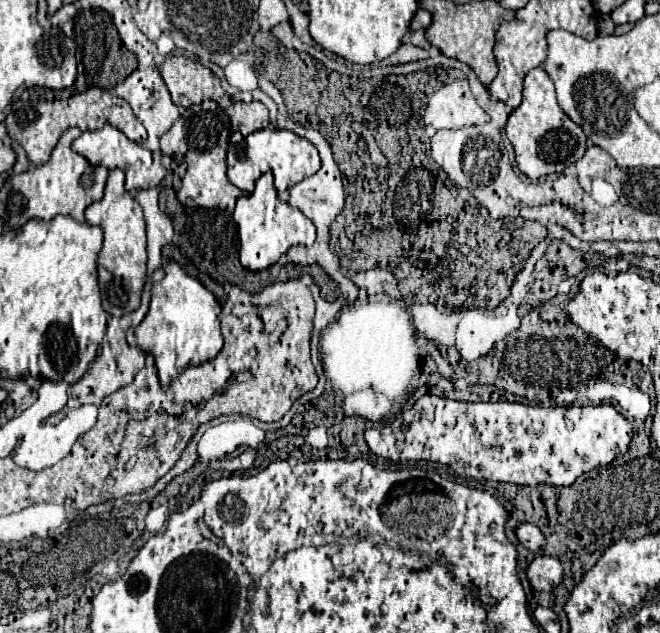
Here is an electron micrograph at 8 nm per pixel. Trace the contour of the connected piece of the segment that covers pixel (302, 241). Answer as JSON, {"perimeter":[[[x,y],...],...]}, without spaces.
{"perimeter":[[[264,173],[256,181],[256,187],[250,195],[242,195],[236,201],[234,221],[238,225],[238,237],[240,237],[240,263],[248,271],[268,269],[290,247],[294,247],[294,245],[310,247],[316,239],[314,223],[302,211],[292,209],[288,203],[278,199],[270,173]]]}

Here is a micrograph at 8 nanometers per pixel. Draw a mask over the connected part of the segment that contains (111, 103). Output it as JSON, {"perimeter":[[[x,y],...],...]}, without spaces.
{"perimeter":[[[92,87],[78,95],[72,95],[68,101],[38,101],[38,103],[16,101],[10,105],[10,113],[6,115],[4,123],[6,123],[8,135],[16,143],[22,145],[22,149],[26,151],[32,165],[46,163],[50,159],[50,153],[52,153],[56,141],[60,139],[62,131],[66,131],[72,125],[80,127],[82,131],[96,131],[96,129],[102,129],[106,123],[110,123],[112,127],[120,129],[134,143],[142,143],[146,139],[146,129],[136,119],[130,105],[124,99],[112,95],[110,91],[98,89],[98,87]]]}

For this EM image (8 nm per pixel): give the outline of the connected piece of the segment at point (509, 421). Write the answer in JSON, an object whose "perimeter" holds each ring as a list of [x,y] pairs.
{"perimeter":[[[424,395],[412,409],[400,413],[392,423],[384,427],[372,427],[366,431],[366,443],[372,453],[390,461],[426,459],[452,467],[456,473],[472,477],[476,481],[506,481],[514,485],[572,485],[580,475],[608,465],[616,457],[628,451],[632,441],[630,421],[612,405],[590,407],[540,407],[524,403],[460,403],[444,397]]]}

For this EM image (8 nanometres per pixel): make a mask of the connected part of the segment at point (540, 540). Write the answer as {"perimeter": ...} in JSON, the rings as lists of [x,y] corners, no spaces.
{"perimeter":[[[520,523],[516,527],[516,539],[530,551],[538,551],[544,545],[544,535],[534,523]]]}

